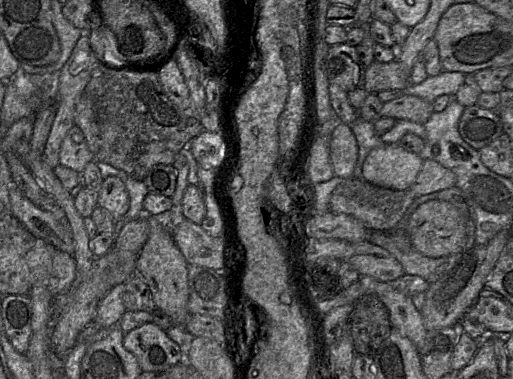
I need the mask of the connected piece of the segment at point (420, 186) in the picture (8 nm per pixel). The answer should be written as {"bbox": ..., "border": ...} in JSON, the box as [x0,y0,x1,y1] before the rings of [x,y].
{"bbox":[410,159,456,197],"border":[[[426,159],[410,190],[415,197],[437,192],[455,186],[456,176],[438,162]]]}

